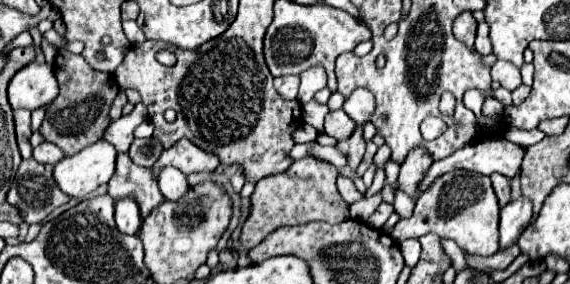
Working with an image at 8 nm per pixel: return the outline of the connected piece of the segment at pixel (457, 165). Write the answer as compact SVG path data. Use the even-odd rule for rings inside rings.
M485 140L483 144L469 144L457 152L453 152L451 156L443 158L443 160L435 160L431 164L431 168L425 172L425 176L421 178L419 182L419 192L425 192L431 188L431 184L447 174L447 172L455 172L455 170L465 170L465 172L475 172L475 174L487 174L491 176L493 172L499 172L501 176L505 178L513 178L521 166L521 160L523 160L523 148L519 144L513 144L509 140Z

